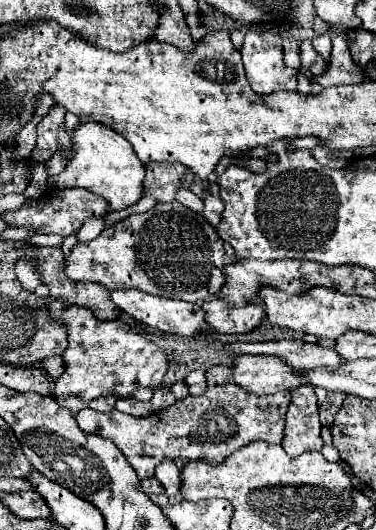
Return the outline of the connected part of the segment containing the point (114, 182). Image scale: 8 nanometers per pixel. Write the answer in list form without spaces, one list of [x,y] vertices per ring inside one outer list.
[[[84,122],[74,130],[74,144],[72,162],[58,176],[52,176],[48,180],[48,188],[86,188],[108,202],[108,212],[130,208],[142,198],[142,180],[146,168],[136,158],[130,142],[126,142],[120,134],[98,122]]]

